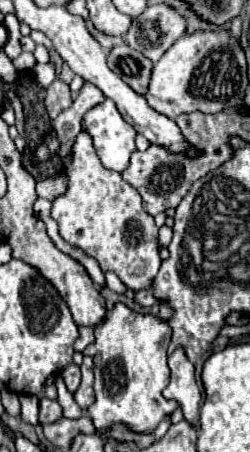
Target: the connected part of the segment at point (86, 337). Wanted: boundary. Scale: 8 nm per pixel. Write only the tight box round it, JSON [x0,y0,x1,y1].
[74,327,94,351]

